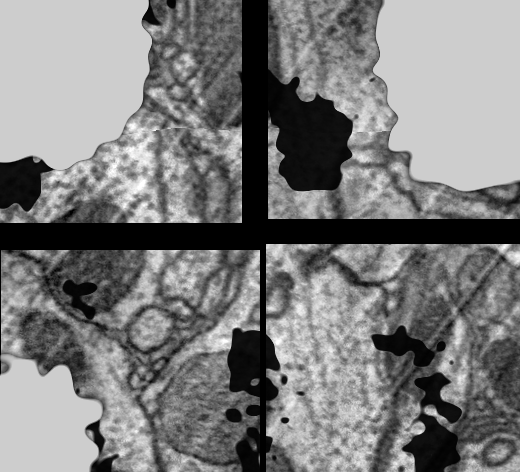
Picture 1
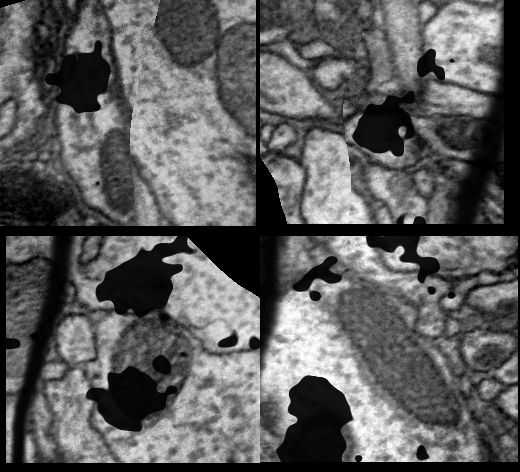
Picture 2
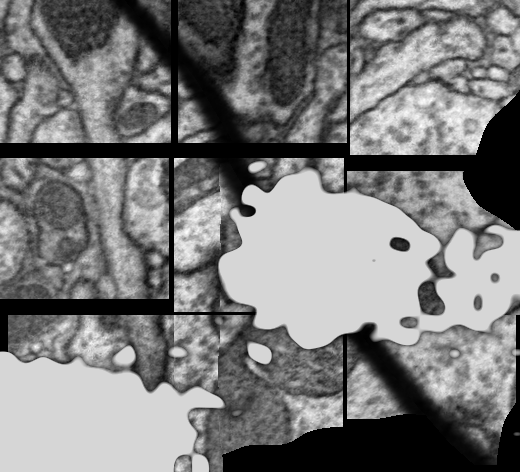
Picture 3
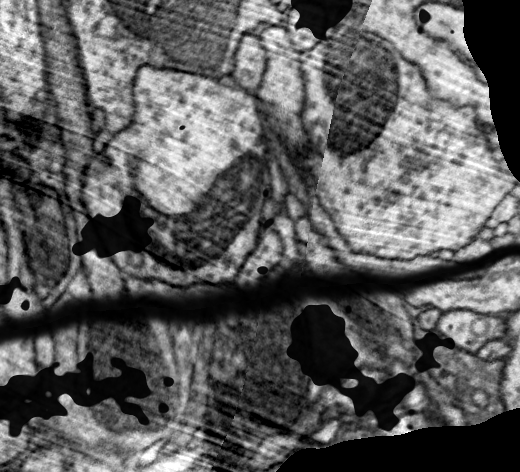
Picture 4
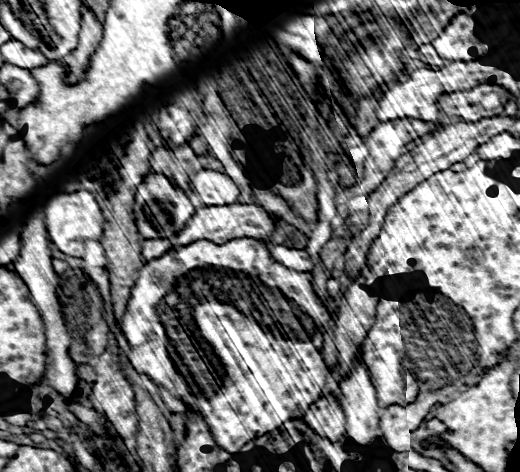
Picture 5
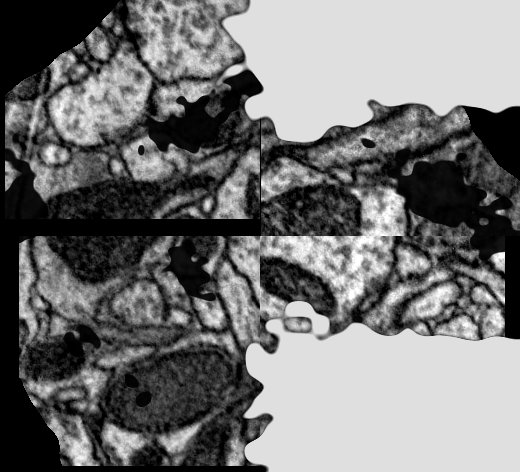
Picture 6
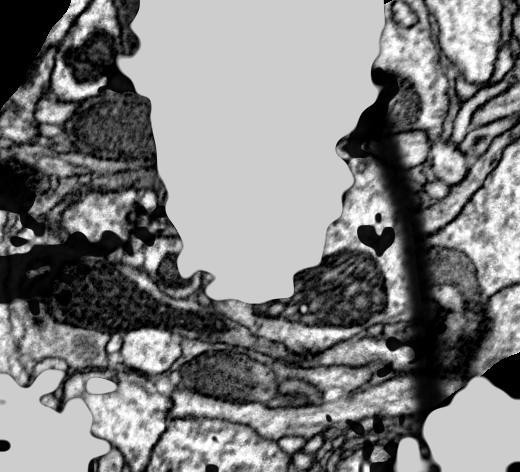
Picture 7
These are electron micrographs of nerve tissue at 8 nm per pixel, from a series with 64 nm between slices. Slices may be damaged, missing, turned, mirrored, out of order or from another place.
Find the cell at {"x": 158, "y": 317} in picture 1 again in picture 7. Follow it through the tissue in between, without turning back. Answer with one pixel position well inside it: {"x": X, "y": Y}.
{"x": 409, "y": 148}

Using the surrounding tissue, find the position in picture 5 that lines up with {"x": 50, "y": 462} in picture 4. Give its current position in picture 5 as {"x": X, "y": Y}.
{"x": 38, "y": 104}

